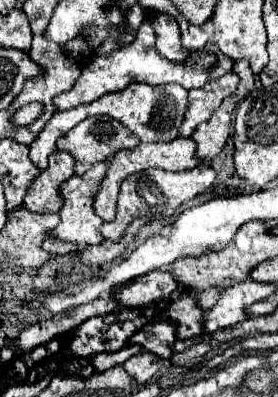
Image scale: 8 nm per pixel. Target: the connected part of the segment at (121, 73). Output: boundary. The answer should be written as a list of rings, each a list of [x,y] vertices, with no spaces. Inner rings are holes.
[[[136,32],[136,38],[128,46],[118,48],[108,56],[98,56],[98,54],[90,56],[90,60],[82,66],[82,76],[76,80],[72,90],[54,96],[52,104],[56,110],[70,110],[80,104],[90,104],[98,100],[102,94],[122,90],[132,82],[148,82],[148,84],[176,82],[186,90],[202,88],[208,82],[208,64],[212,64],[212,56],[204,56],[204,52],[200,52],[200,60],[188,60],[188,64],[168,64],[168,60],[156,56],[154,42],[148,42],[148,36],[138,36]]]

